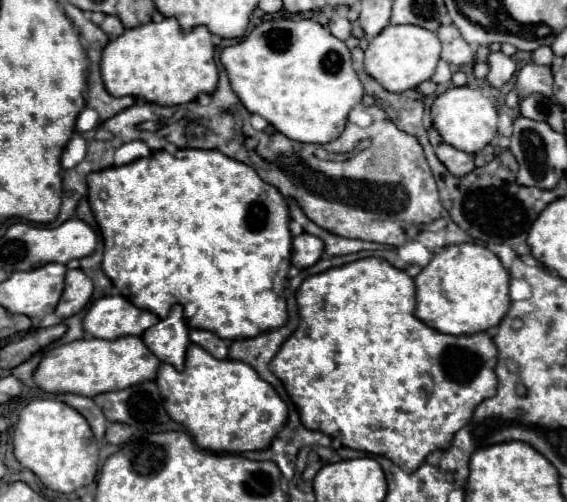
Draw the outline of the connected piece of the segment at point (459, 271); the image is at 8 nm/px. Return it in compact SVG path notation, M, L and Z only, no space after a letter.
M466 242L436 252L430 264L414 278L416 316L442 334L474 334L498 326L510 308L510 274L498 256L482 244Z

